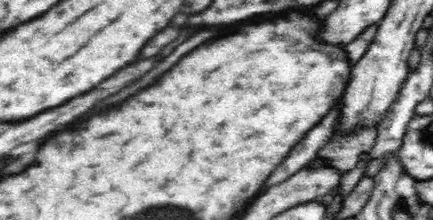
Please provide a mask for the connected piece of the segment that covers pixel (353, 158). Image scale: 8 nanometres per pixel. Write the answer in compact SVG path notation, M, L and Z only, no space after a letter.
M362 129L352 136L337 136L335 141L328 141L320 149L320 155L328 160L330 169L340 170L344 175L356 169L362 159L367 159L376 136L376 129Z

